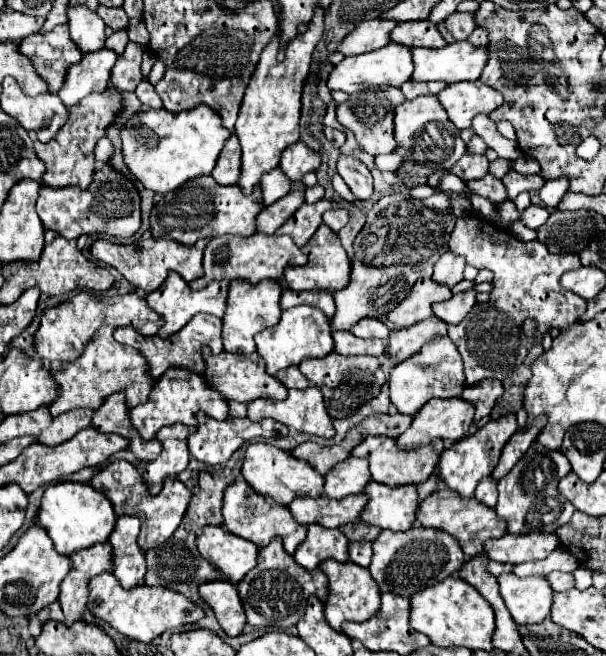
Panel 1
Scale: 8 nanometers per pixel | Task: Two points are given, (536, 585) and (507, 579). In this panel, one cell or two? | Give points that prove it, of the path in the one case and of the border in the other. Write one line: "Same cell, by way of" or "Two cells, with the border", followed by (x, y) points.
Same cell, by way of (522, 585)

